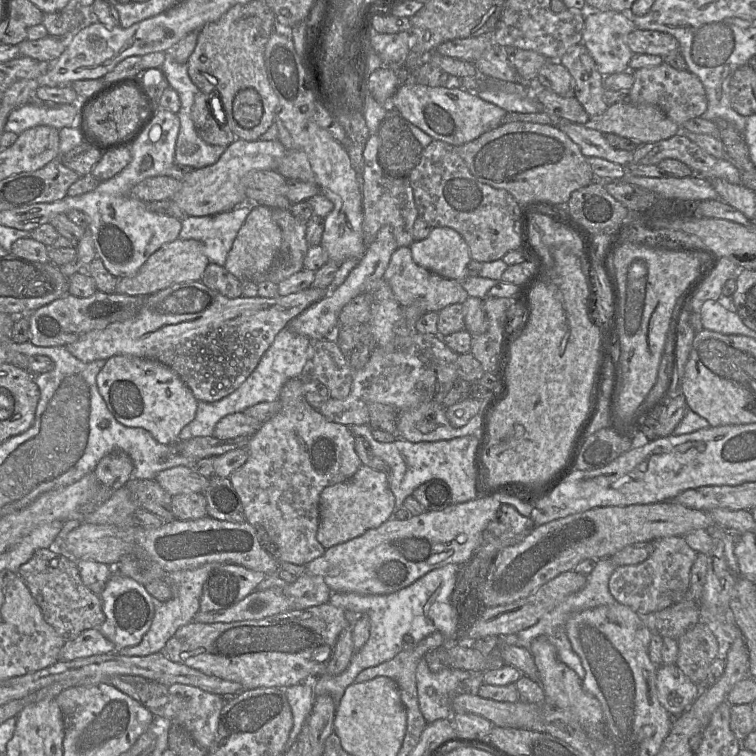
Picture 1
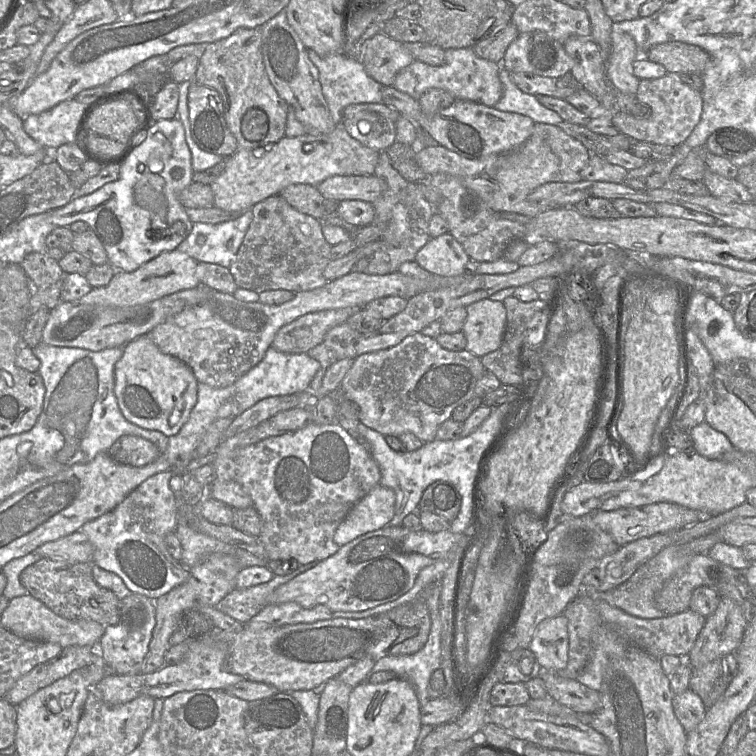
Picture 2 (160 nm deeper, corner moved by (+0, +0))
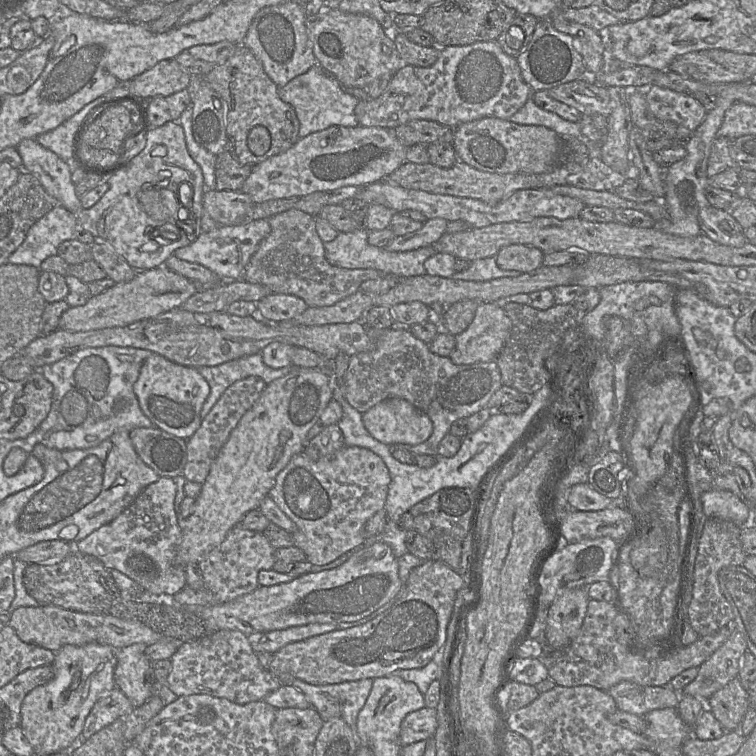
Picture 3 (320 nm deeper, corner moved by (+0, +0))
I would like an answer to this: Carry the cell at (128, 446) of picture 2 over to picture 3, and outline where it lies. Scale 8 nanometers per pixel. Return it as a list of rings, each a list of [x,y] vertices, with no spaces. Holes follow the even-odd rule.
[[[134,428],[130,439],[139,457],[160,477],[183,474],[187,462],[187,439],[153,428]]]

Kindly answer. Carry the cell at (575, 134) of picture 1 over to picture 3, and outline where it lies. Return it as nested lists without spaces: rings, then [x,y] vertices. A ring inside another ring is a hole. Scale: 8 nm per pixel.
[[[710,205],[700,210],[699,221],[702,233],[719,244],[742,247],[749,242],[741,225],[726,210]]]

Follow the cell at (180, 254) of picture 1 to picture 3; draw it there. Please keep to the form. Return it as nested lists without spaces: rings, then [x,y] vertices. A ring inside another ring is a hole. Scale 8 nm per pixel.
[[[165,266],[137,271],[135,277],[128,282],[115,283],[104,292],[91,296],[82,306],[70,307],[59,320],[58,329],[72,332],[85,332],[114,327],[126,327],[137,322],[154,318],[162,313],[178,309],[193,294],[197,292],[197,284],[186,277],[169,270]]]

